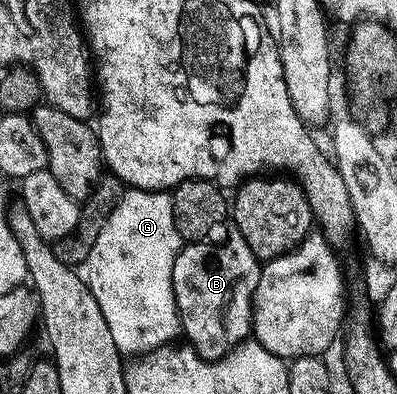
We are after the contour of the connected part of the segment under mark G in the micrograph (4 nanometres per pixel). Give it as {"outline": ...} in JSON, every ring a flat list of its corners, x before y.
{"outline":[[132,187,124,191,126,193,118,199,109,218,102,223,80,272,86,287,95,294,97,302,106,312,107,327,118,354,144,355,152,349,170,344,176,338,173,336,178,336,179,314,173,298,173,264,177,262,177,255,183,248,183,238,173,218,173,198,168,192]]}

